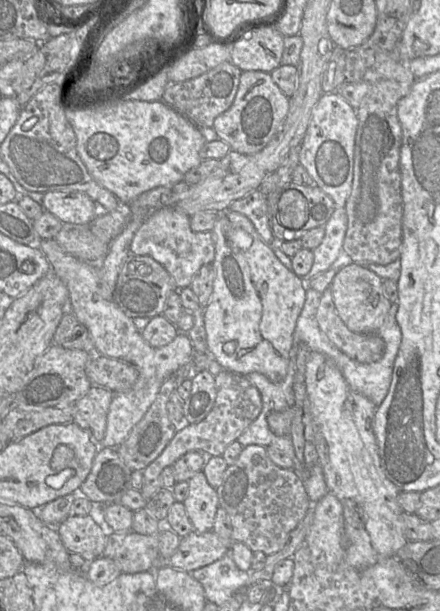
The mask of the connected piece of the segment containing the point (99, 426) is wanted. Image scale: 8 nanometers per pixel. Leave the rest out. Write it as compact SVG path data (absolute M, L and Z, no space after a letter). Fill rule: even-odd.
M91 386L89 391L76 402L73 422L87 431L96 443L105 436L107 415L113 392L101 386Z

